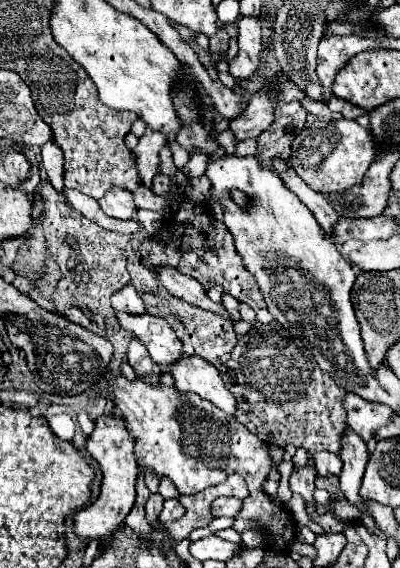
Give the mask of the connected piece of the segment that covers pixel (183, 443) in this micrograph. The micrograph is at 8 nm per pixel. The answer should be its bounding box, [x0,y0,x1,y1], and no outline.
[109,376,295,552]

